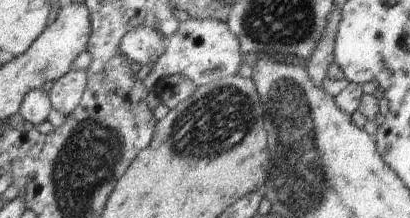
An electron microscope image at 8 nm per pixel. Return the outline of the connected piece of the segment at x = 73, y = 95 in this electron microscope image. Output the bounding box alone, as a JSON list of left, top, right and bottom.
[49,69,88,116]

